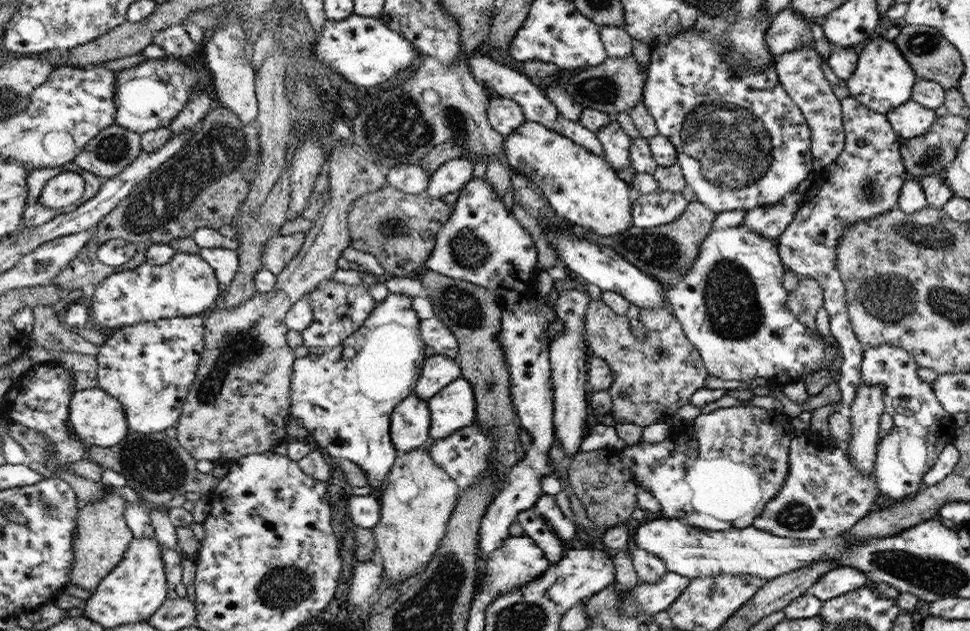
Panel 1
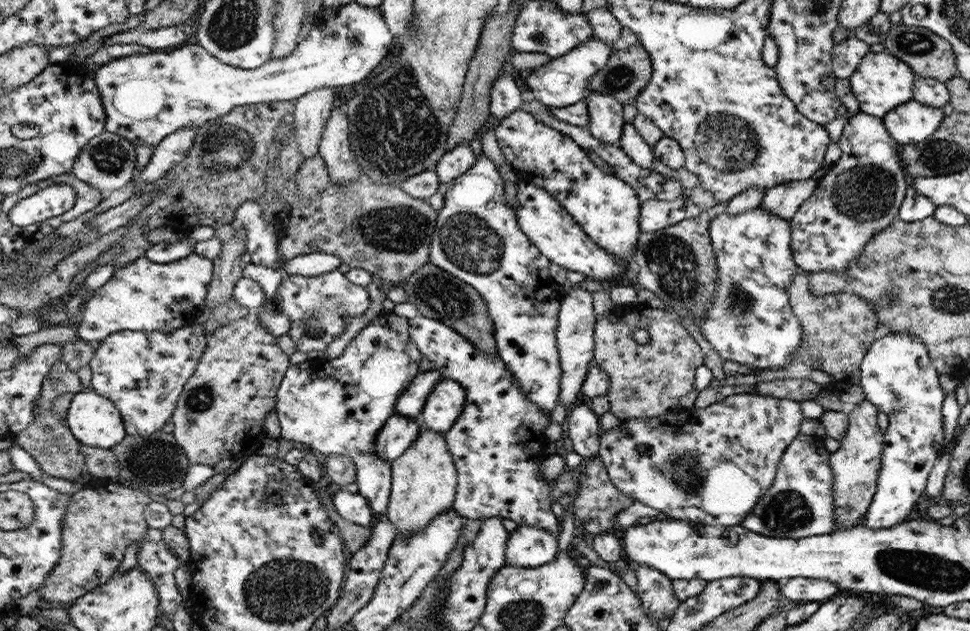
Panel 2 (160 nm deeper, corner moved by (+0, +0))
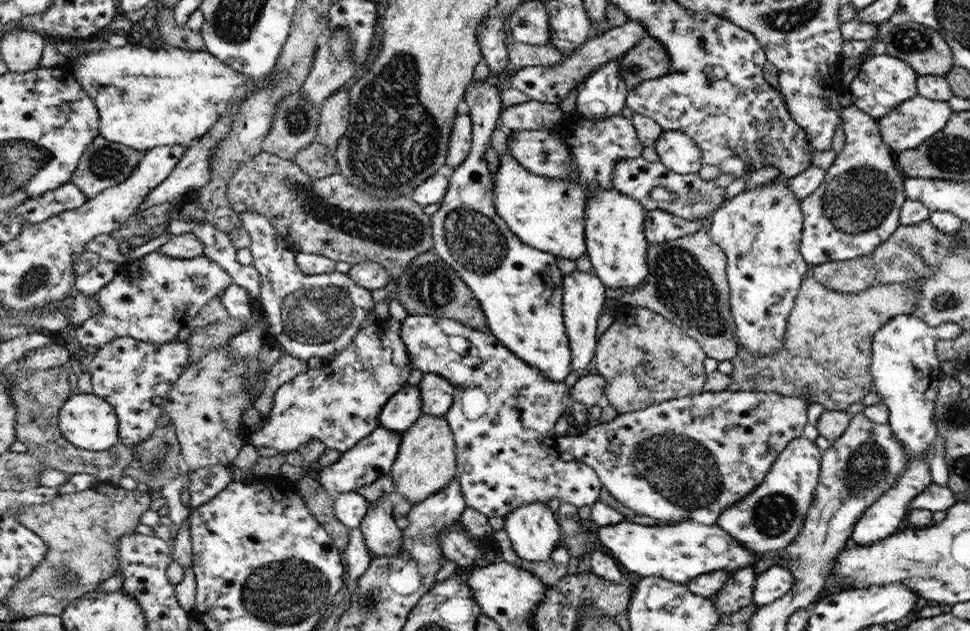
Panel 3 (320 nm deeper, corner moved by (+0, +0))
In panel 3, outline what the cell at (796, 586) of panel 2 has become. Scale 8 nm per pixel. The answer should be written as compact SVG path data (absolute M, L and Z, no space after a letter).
M772 565L755 575L752 601L758 607L769 605L791 591L794 584L793 574L780 565Z

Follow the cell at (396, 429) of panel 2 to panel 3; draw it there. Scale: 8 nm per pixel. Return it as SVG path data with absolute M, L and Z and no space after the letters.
M379 426L369 437L356 445L353 449L341 454L332 466L322 467L316 481L320 487L338 492L352 492L360 487L372 485L377 479L391 473L396 457L399 457L402 448L403 433L390 431L384 426Z

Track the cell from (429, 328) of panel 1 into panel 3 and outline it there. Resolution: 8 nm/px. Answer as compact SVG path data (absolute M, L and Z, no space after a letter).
M408 315L402 322L402 339L410 353L411 366L423 373L443 375L460 392L444 418L456 440L459 473L456 480L466 499L467 507L487 517L505 517L511 510L532 501L548 503L553 498L572 506L593 505L602 492L598 472L586 464L560 460L554 446L554 426L562 412L570 411L570 423L588 430L593 422L588 408L578 404L564 381L552 382L541 370L531 367L499 341L490 330L479 331L451 318L435 315Z

